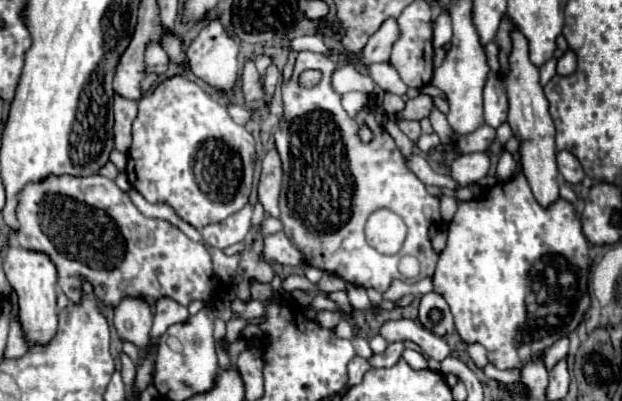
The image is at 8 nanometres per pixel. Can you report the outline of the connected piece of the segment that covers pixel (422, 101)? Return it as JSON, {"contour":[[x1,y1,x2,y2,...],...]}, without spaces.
{"contour":[[420,93,418,97,414,99,408,99,406,101,406,109,402,113,398,113,398,117,404,117,404,119,424,119,430,115,430,111,434,109,434,103,432,103,432,97,430,95,424,95]]}

